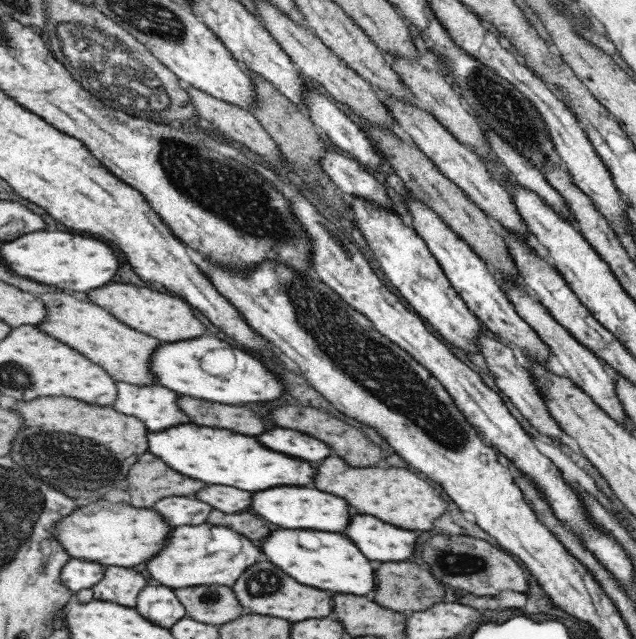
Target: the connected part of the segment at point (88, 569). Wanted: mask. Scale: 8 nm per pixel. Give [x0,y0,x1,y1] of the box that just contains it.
[60,558,103,594]

